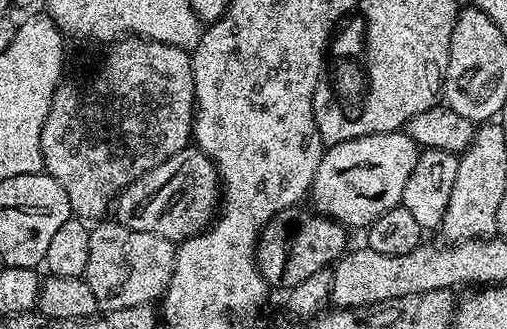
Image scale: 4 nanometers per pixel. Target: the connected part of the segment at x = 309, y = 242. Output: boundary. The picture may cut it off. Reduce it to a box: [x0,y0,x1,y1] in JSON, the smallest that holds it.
[256,205,346,292]

